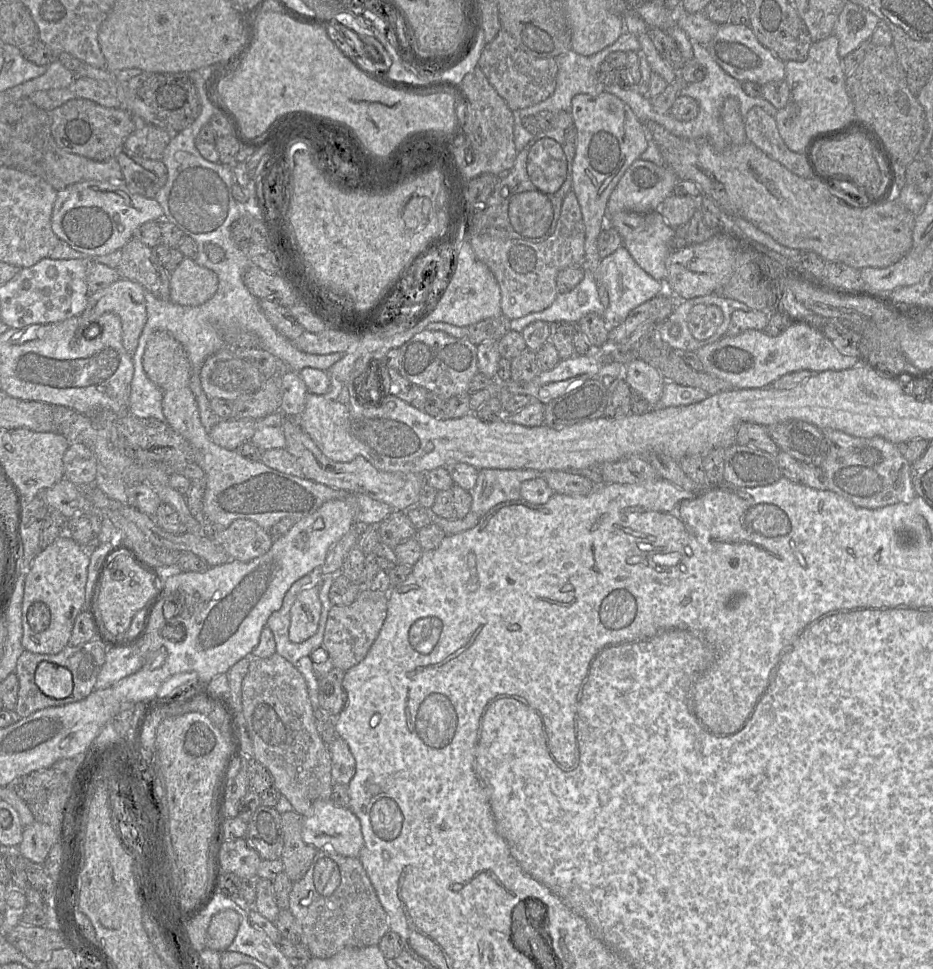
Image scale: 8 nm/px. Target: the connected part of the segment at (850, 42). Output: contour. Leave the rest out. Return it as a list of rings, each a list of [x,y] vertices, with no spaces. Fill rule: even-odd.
[[[846,1],[835,24],[833,34],[838,38],[838,55],[841,59],[870,40],[881,20],[863,7]]]

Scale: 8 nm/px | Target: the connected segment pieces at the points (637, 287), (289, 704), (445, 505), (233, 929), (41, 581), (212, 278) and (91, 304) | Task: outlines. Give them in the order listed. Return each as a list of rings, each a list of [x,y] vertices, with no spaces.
[[[621,246],[609,256],[601,259],[594,272],[585,270],[581,282],[569,292],[558,293],[548,308],[512,319],[510,327],[511,330],[522,333],[526,326],[536,321],[578,323],[582,317],[589,313],[602,316],[609,327],[614,327],[623,322],[632,309],[666,292],[665,282],[657,281],[651,277],[637,264],[628,250]]]
[[[274,653],[250,662],[242,682],[242,714],[253,742],[254,758],[271,774],[273,786],[284,795],[299,815],[308,816],[317,800],[332,796],[331,754],[316,728],[314,711],[303,675],[284,657]]]
[[[453,484],[448,490],[438,491],[435,502],[430,508],[439,517],[457,520],[469,513],[472,500],[469,491]]]
[[[233,909],[221,910],[212,916],[206,932],[206,948],[227,951],[240,926],[240,916]]]
[[[61,535],[47,548],[41,550],[37,556],[34,558],[28,569],[26,570],[25,582],[24,582],[24,593],[22,600],[22,638],[21,644],[25,650],[37,654],[57,654],[64,647],[68,645],[69,639],[71,637],[74,621],[78,614],[85,611],[86,601],[85,601],[85,588],[88,576],[88,566],[90,563],[89,550],[81,547],[76,543],[70,536]]]
[[[184,258],[169,274],[170,300],[182,306],[199,306],[210,300],[218,288],[218,276],[199,266],[193,259]]]
[[[120,278],[111,285],[91,293],[85,310],[80,315],[79,326],[86,329],[104,313],[111,312],[119,316],[122,326],[122,343],[125,350],[133,354],[147,320],[145,289],[136,281]]]

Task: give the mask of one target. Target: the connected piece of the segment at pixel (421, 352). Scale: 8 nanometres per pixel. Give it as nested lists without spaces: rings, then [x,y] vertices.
[[[424,329],[400,348],[397,371],[410,382],[443,399],[469,392],[469,383],[477,374],[477,345],[444,331]]]

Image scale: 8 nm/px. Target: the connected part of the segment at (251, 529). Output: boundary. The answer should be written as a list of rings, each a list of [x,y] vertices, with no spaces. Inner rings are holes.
[[[249,519],[234,520],[226,529],[217,531],[217,540],[230,560],[241,562],[264,555],[273,543],[269,531]]]

